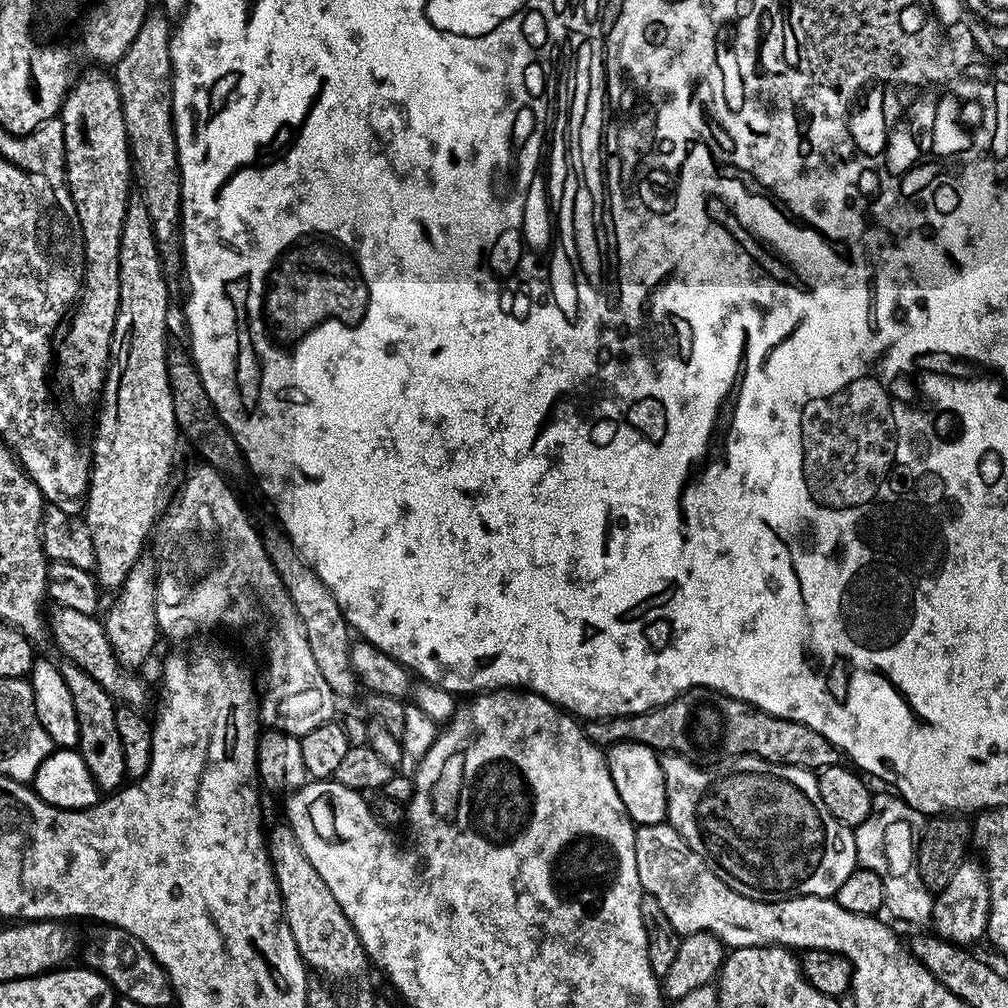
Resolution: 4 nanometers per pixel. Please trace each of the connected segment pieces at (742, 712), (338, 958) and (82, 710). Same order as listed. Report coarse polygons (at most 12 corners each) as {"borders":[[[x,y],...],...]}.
{"borders":[[[691,688],[592,718],[604,750],[641,744],[705,766],[734,756],[816,770],[840,749],[810,726]],[[287,823],[267,833],[284,921],[336,984],[370,969],[350,918]],[[60,664],[78,751],[99,791],[126,780],[117,705],[86,670]]]}

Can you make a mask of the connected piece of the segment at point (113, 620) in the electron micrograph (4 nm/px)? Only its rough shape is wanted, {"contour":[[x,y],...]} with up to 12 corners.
{"contour":[[134,562],[102,616],[116,660],[157,651],[156,566]]}

